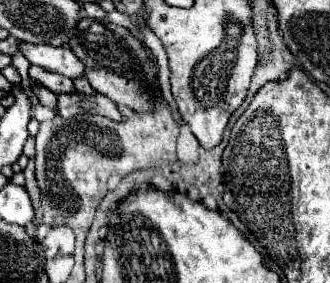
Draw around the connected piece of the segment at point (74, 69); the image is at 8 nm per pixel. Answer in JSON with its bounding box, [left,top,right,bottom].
[18,43,84,79]

